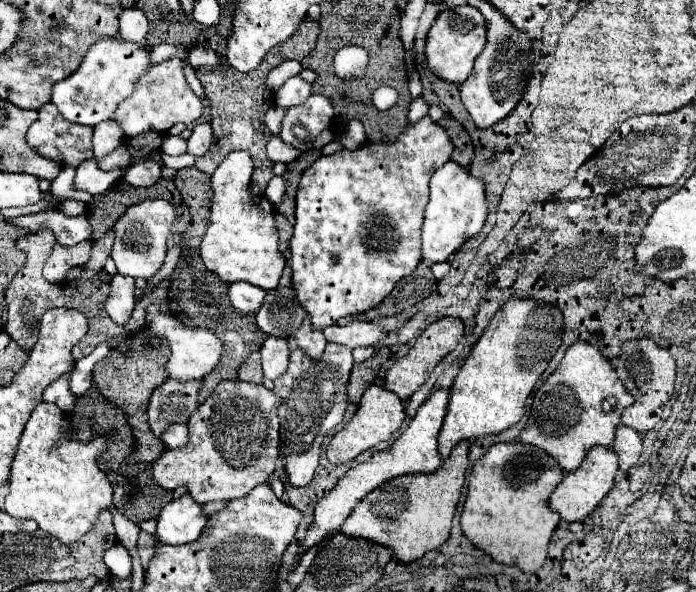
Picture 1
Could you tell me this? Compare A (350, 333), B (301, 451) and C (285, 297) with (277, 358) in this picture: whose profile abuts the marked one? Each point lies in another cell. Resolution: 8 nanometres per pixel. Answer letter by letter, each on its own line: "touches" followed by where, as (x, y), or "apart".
A: apart
B: touches (287, 365)
C: touches (277, 337)

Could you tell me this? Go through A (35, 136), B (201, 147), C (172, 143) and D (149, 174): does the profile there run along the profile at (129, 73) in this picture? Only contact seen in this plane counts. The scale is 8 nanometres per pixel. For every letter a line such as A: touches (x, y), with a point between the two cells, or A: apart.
A: touches (69, 120)
B: apart
C: apart
D: apart

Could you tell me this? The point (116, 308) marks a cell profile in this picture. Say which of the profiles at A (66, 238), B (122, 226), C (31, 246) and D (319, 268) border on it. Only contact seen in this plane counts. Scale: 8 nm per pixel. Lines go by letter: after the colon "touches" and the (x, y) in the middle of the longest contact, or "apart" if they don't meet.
A: apart
B: touches (125, 275)
C: touches (109, 316)
D: apart

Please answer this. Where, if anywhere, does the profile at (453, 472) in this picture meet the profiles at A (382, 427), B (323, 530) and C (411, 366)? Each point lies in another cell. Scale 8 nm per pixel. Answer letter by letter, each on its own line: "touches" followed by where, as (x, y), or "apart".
A: apart
B: touches (384, 482)
C: apart

